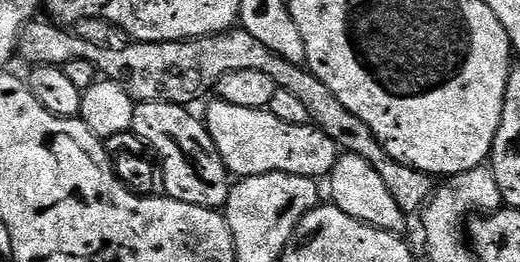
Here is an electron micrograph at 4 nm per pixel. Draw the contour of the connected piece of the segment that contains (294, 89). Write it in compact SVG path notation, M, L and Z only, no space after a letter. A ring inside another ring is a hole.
M33 21L25 23L20 32L18 44L19 58L24 58L28 65L41 67L64 68L67 63L75 59L90 61L90 65L96 67L101 76L107 77L120 84L120 88L131 97L132 102L137 103L178 103L192 105L199 95L204 95L215 88L216 82L226 73L234 73L242 69L254 69L257 73L266 73L270 81L274 81L277 87L290 89L294 97L299 97L306 105L310 113L312 123L335 141L336 146L343 149L347 154L362 157L386 181L386 189L394 196L394 201L405 213L419 212L424 204L432 197L434 190L433 176L425 171L419 171L413 167L402 165L382 149L382 145L374 137L372 130L326 85L322 85L320 78L307 66L299 63L291 63L282 58L278 53L270 53L262 41L250 37L242 29L223 31L217 35L204 35L201 39L179 39L178 41L162 41L161 43L129 42L122 49L102 49L99 45L82 41L71 30L57 25L55 22L40 23Z

